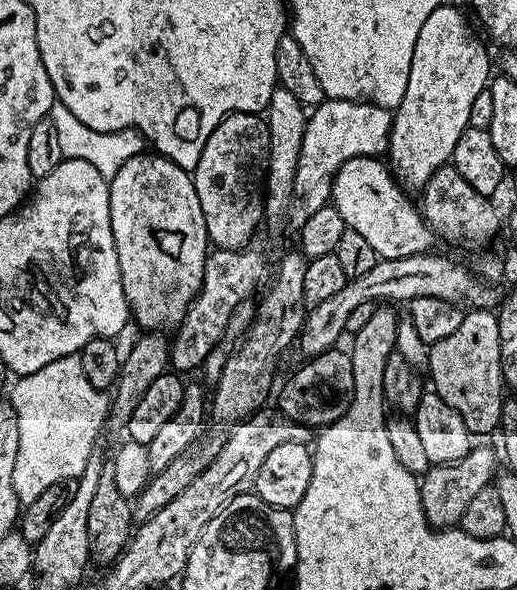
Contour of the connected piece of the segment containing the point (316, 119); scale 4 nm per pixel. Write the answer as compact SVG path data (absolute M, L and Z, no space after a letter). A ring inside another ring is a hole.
M328 99L320 106L312 107L305 120L303 144L299 152L299 164L295 168L295 188L293 205L289 208L288 225L299 228L319 212L319 208L330 205L333 196L333 181L343 164L356 158L375 158L384 155L389 149L389 137L393 128L393 114L377 106L374 102L356 102L355 100Z

